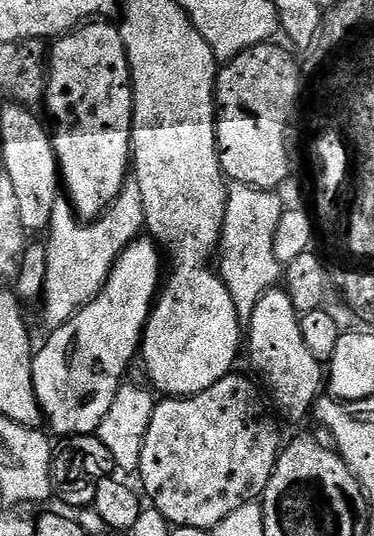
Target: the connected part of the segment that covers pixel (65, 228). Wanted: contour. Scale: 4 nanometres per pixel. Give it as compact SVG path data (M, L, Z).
M133 182L123 187L119 199L98 220L90 222L84 222L75 215L70 200L59 199L53 206L53 218L45 233L47 265L41 307L48 329L65 326L69 318L79 313L102 290L117 258L134 240L140 239L146 223L141 190Z

